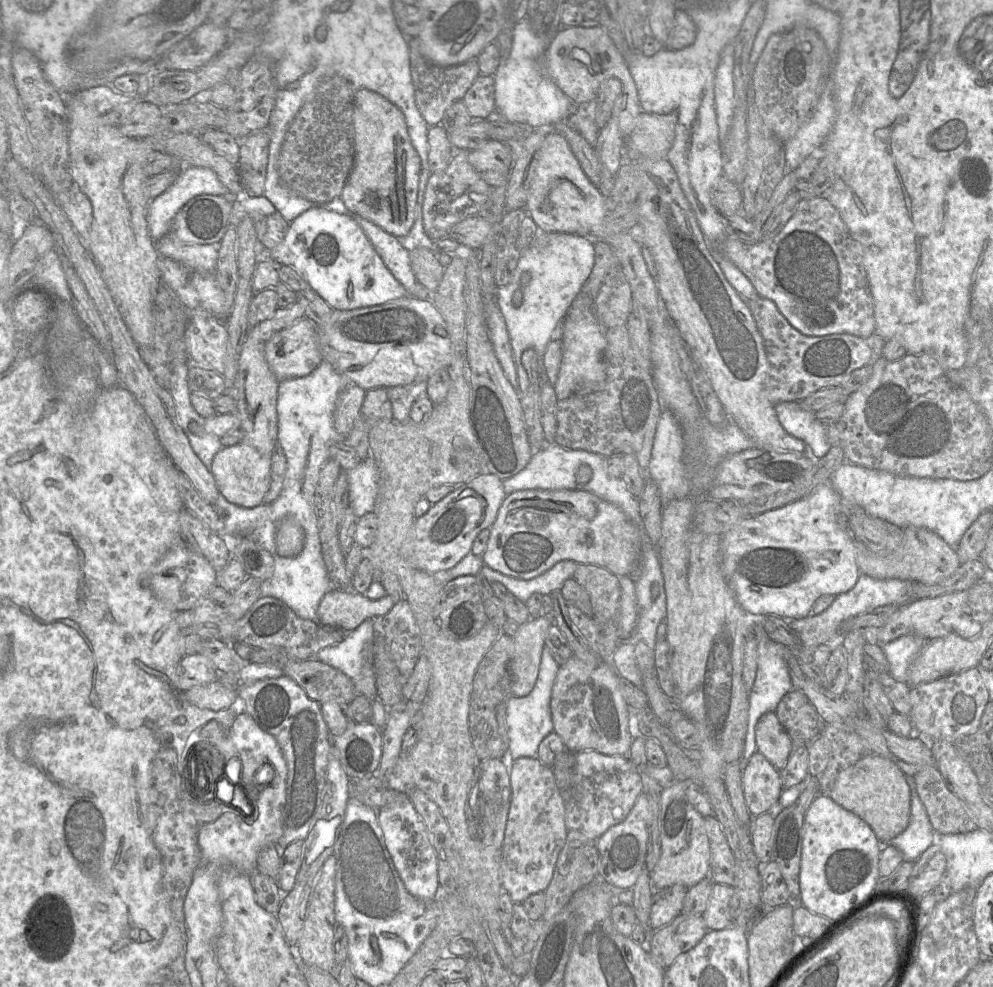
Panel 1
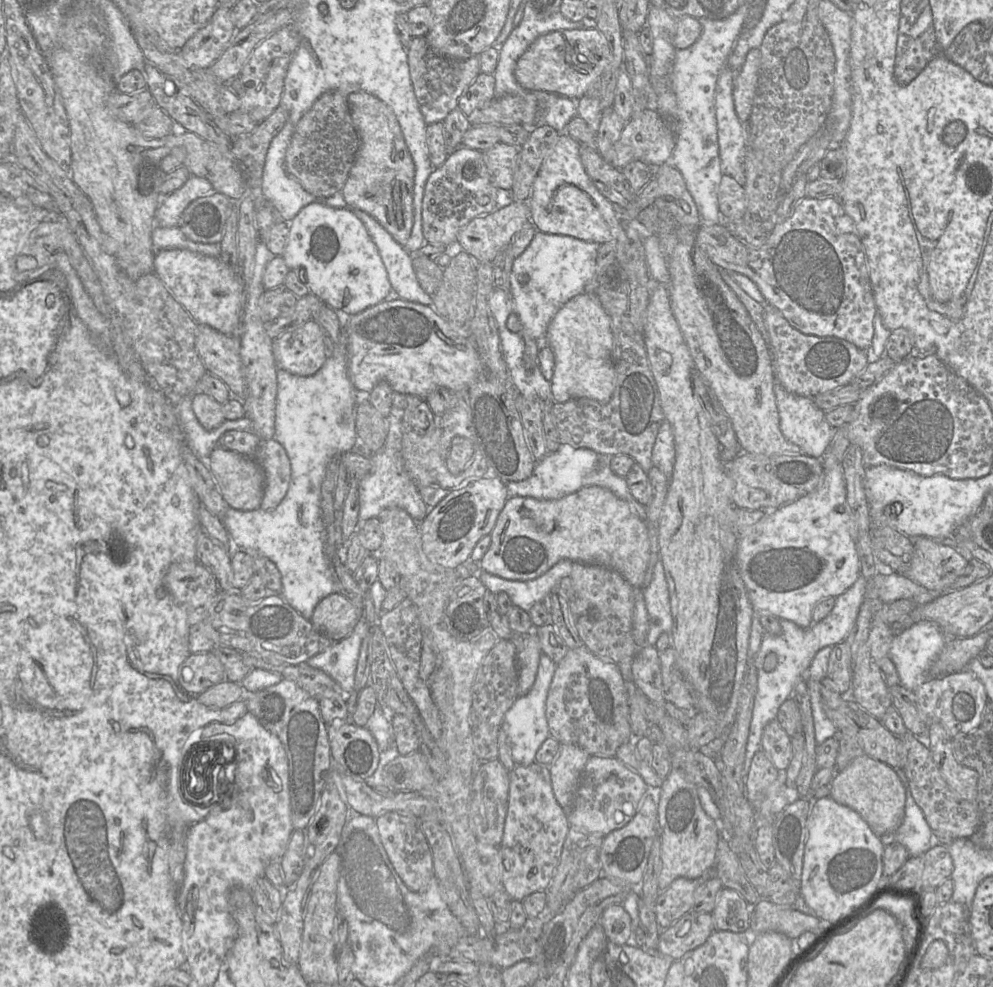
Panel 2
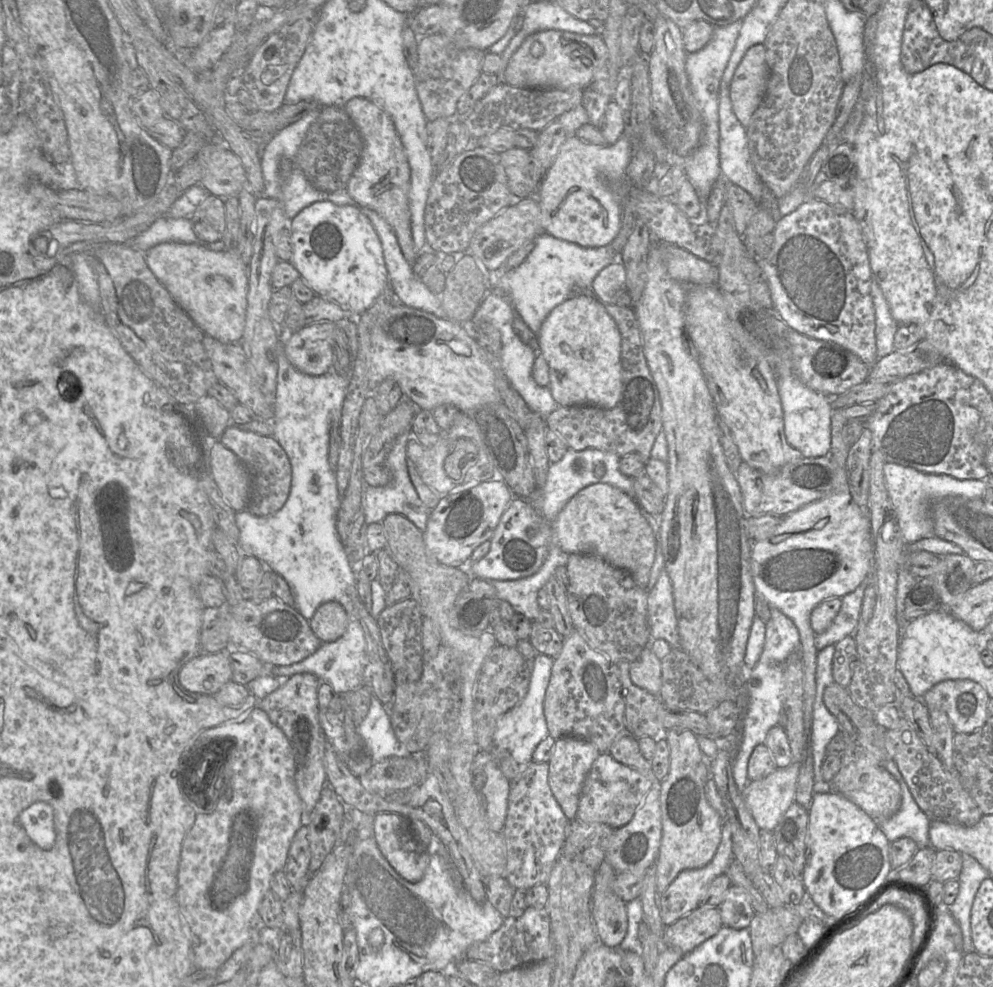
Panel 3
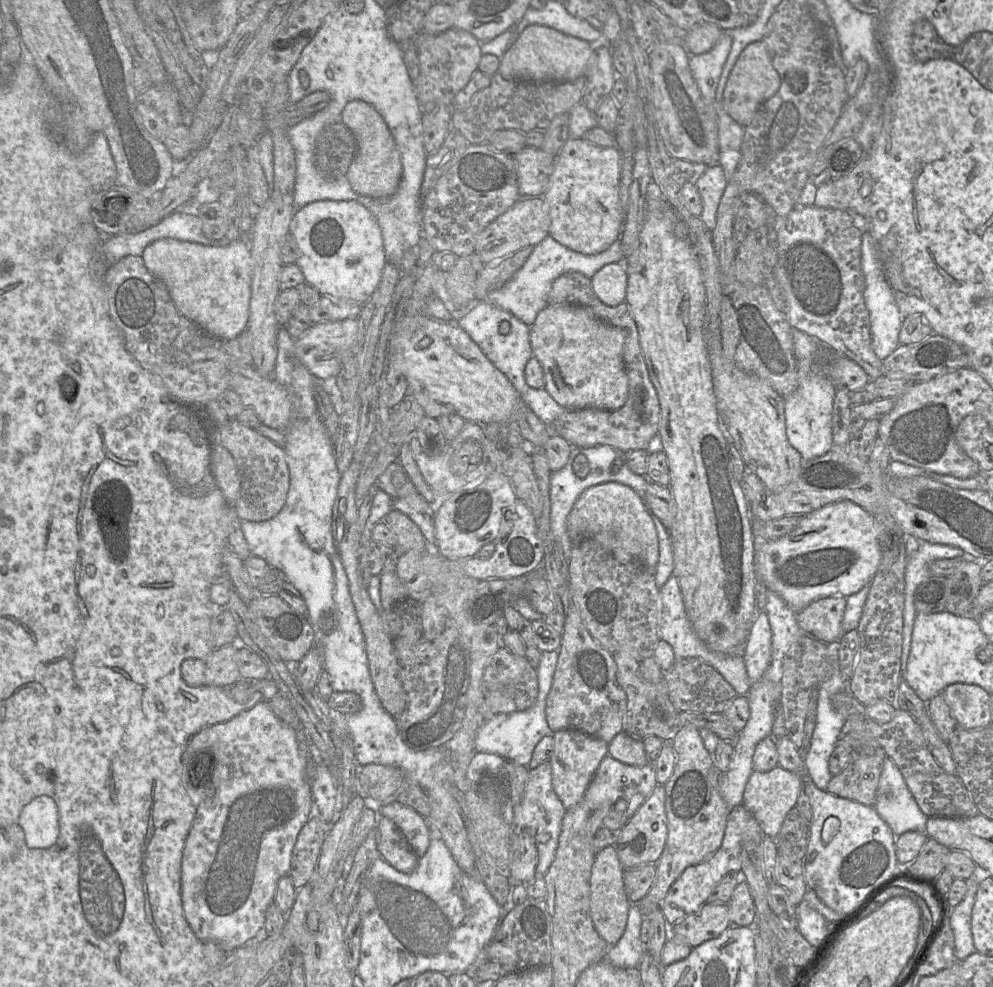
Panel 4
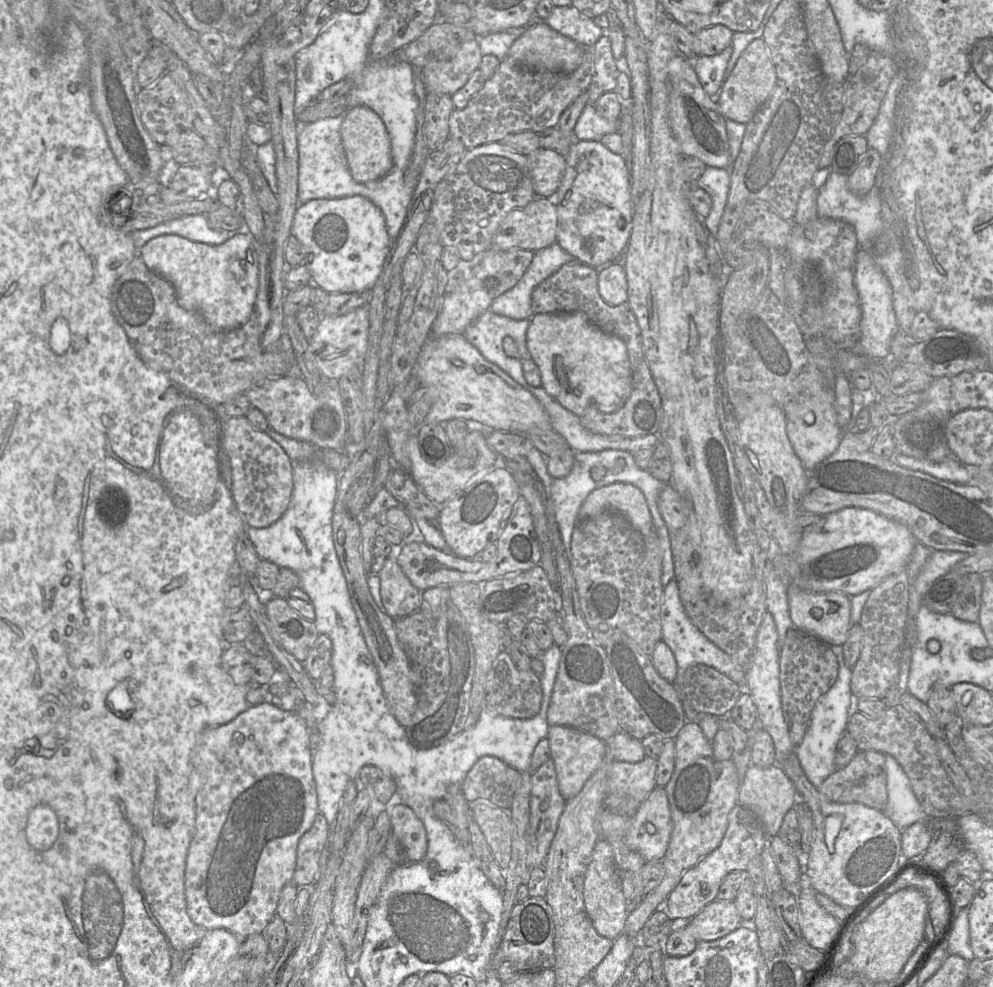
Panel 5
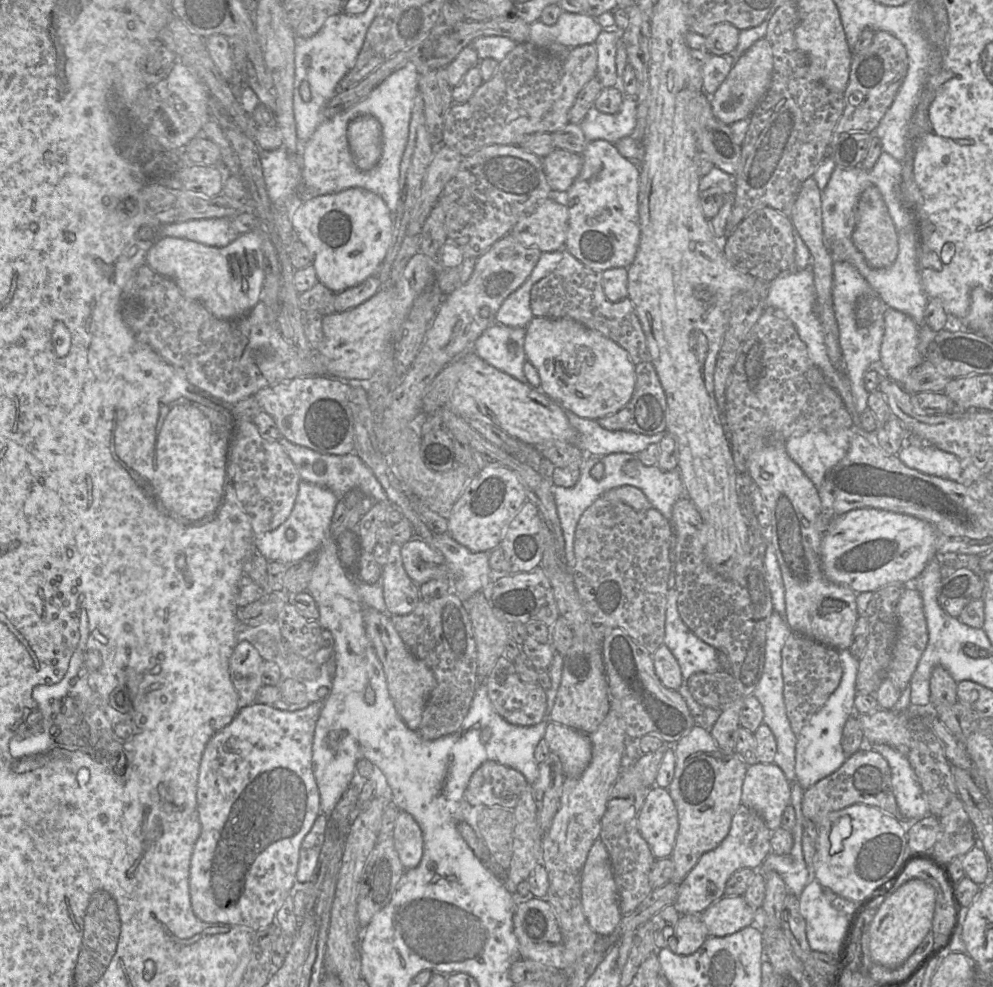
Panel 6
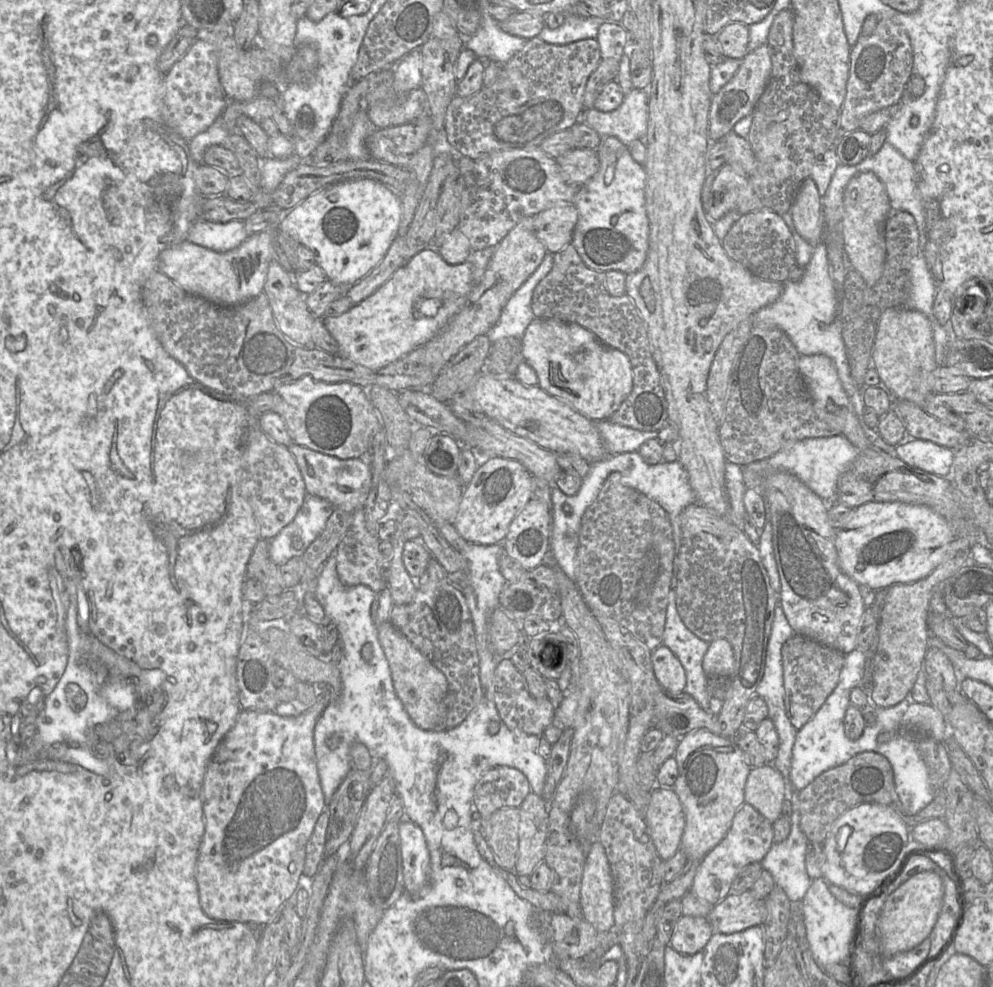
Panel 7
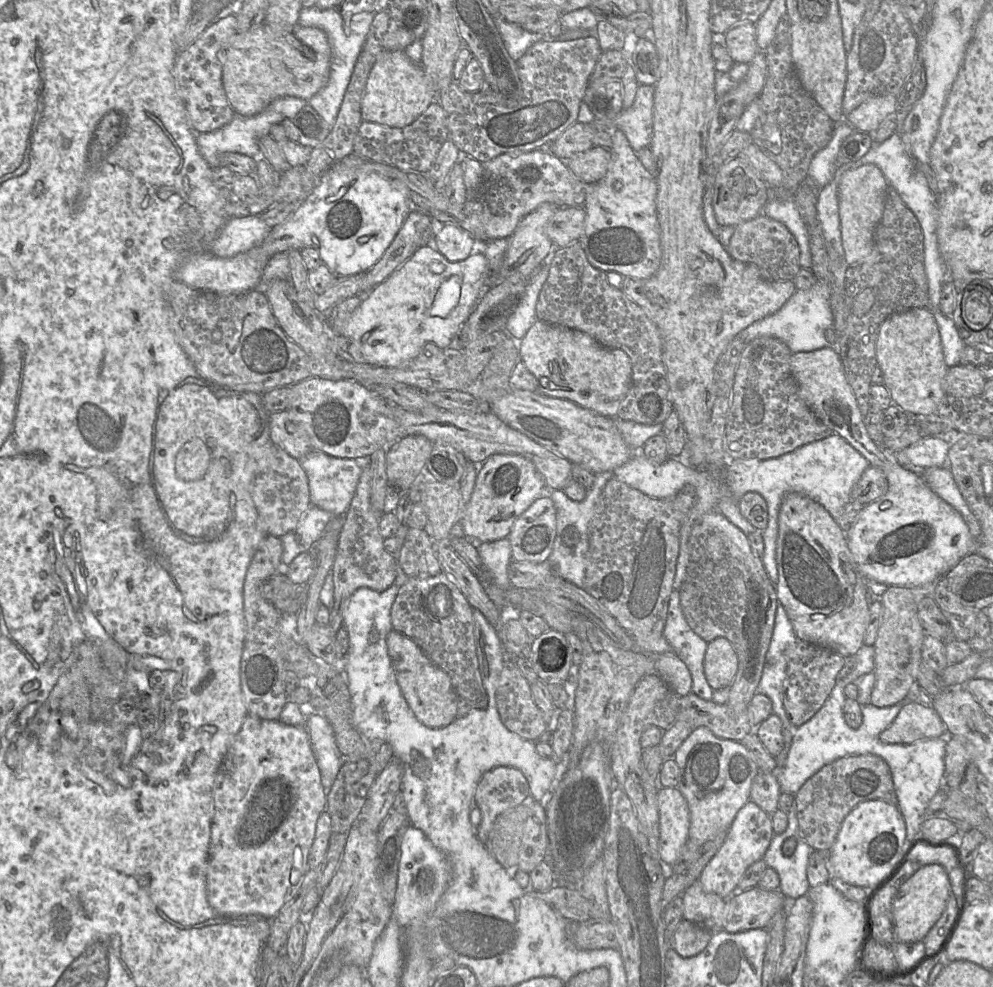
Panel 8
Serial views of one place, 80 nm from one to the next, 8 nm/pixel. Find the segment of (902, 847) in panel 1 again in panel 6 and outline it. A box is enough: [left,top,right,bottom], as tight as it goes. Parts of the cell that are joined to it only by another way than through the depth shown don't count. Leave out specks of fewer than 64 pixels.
[860,739,929,821]

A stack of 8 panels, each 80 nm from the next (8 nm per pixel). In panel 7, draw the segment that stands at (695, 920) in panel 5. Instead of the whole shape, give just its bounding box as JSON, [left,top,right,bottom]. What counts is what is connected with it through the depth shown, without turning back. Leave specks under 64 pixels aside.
[707,890,766,934]

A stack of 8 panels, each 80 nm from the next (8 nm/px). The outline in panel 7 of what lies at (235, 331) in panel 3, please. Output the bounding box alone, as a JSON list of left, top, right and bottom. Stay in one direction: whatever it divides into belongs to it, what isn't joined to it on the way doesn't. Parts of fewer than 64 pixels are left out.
[157,229,275,306]

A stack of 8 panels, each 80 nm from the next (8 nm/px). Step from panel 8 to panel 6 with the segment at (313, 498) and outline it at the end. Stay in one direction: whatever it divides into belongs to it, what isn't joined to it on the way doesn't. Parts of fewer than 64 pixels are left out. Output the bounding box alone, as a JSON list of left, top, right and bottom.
[278,436,397,516]

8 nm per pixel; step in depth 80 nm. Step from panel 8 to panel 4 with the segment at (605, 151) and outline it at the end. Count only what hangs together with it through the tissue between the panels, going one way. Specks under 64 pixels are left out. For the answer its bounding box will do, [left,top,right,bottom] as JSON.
[513,147,555,198]

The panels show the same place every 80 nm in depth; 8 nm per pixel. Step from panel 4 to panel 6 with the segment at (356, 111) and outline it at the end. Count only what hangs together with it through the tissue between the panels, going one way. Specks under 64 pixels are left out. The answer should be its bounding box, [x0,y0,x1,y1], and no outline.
[347,115,382,171]

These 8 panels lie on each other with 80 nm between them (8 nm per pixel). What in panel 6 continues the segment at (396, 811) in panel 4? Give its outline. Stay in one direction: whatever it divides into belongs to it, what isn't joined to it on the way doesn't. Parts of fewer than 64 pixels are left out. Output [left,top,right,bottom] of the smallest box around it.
[392,811,423,868]

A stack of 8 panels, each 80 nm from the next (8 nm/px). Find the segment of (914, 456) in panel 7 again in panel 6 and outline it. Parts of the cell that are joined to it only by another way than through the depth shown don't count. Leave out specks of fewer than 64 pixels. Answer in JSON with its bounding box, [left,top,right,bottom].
[896,444,962,482]

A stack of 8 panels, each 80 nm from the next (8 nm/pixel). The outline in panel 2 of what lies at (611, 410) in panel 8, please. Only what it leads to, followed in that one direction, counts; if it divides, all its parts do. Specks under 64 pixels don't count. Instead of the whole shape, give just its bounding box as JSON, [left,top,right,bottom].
[541,292,615,403]

